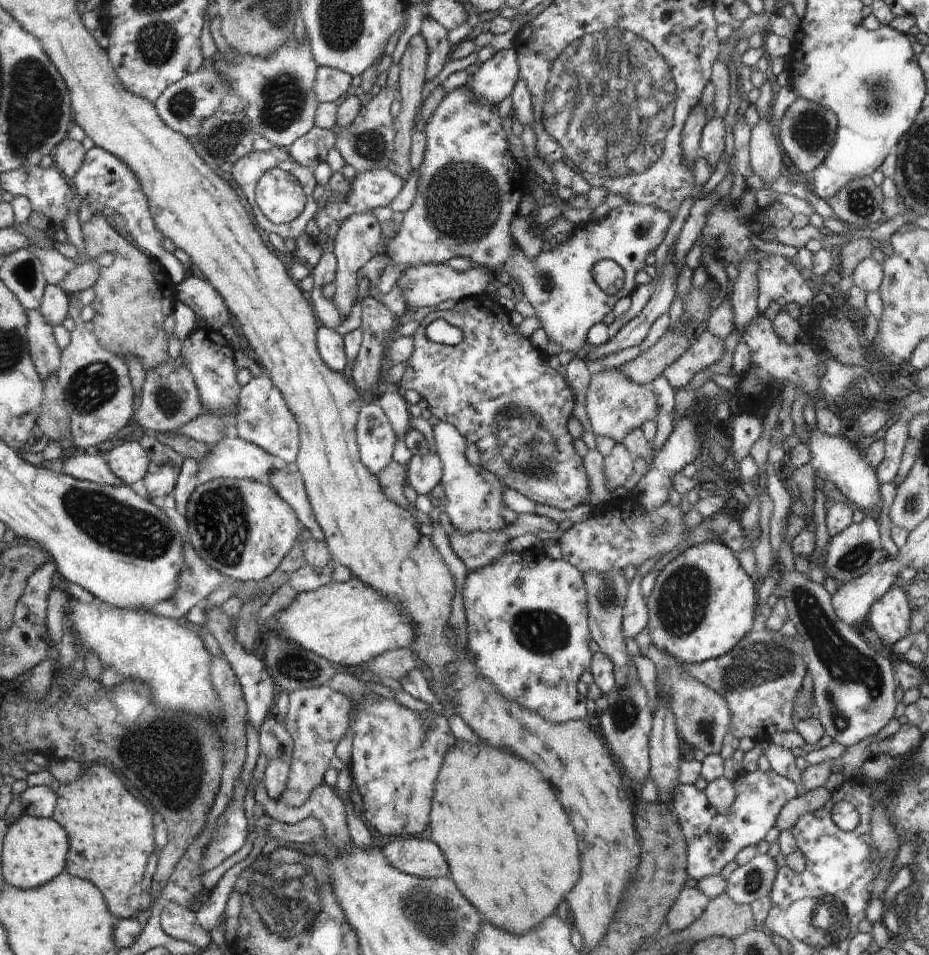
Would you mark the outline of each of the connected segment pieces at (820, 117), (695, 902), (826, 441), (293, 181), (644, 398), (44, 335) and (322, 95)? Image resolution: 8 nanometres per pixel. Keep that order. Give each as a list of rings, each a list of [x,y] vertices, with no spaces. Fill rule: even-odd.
[[[798,97],[793,101],[777,124],[781,148],[786,161],[791,161],[802,172],[813,171],[826,158],[834,142],[837,118],[831,110],[815,102]]]
[[[684,887],[676,897],[676,902],[665,920],[665,929],[667,931],[683,931],[688,928],[693,922],[696,922],[706,905],[709,898],[698,887]]]
[[[807,424],[802,429],[808,433],[808,439],[804,443],[808,445],[811,459],[808,463],[815,470],[815,476],[822,480],[829,480],[851,502],[855,502],[866,512],[879,512],[882,499],[880,492],[880,479],[875,468],[866,460],[864,452],[852,441],[842,435],[829,435],[820,429],[811,429]]]
[[[273,168],[265,172],[255,187],[255,201],[269,221],[280,225],[298,218],[305,207],[305,194],[299,180]]]
[[[613,367],[591,375],[585,396],[584,421],[595,436],[608,436],[622,443],[626,434],[641,427],[645,420],[656,422],[657,412],[656,397],[650,386],[630,380],[620,369]]]
[[[27,309],[26,338],[29,342],[31,361],[44,380],[48,375],[55,374],[61,363],[61,349],[56,345],[52,328],[40,311]]]
[[[318,67],[314,92],[321,103],[338,103],[346,92],[353,92],[352,78],[332,67]]]

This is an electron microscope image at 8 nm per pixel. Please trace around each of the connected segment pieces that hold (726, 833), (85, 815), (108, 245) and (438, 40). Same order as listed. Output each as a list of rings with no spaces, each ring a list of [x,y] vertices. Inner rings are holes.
[[[774,770],[742,772],[733,785],[736,800],[727,815],[720,814],[707,799],[704,791],[696,785],[678,783],[673,790],[673,810],[685,836],[687,851],[687,873],[689,878],[700,880],[720,875],[722,868],[736,860],[737,854],[746,847],[755,846],[764,840],[768,830],[776,824],[780,809],[792,798],[800,795],[795,784]]]
[[[90,764],[77,780],[62,783],[55,791],[56,806],[52,818],[69,836],[69,849],[64,872],[93,882],[103,894],[108,910],[117,919],[135,918],[146,907],[142,879],[148,857],[155,847],[153,811],[130,794],[120,778],[108,767]]]
[[[102,214],[92,215],[90,220],[82,223],[81,231],[88,258],[95,259],[104,252],[112,252],[115,258],[109,267],[101,266],[99,279],[93,286],[94,336],[106,350],[121,359],[124,355],[135,356],[145,372],[165,363],[169,358],[169,338],[164,332],[165,318],[173,314],[177,285],[167,276],[156,258],[148,258],[142,249],[124,239]]]
[[[424,13],[419,33],[425,38],[429,50],[425,74],[427,82],[440,74],[452,45],[448,41],[448,31],[428,14]]]

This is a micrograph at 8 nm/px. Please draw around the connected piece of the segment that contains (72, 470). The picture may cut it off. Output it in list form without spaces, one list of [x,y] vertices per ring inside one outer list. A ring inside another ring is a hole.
[[[73,452],[62,455],[63,467],[66,475],[81,481],[90,481],[99,485],[119,487],[125,482],[116,476],[102,456],[81,454],[75,456]]]

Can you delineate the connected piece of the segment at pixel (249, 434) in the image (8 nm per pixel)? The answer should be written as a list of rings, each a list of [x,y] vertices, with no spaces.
[[[268,374],[252,378],[241,388],[237,404],[237,420],[233,434],[257,444],[278,457],[282,463],[294,463],[299,453],[299,426],[288,408],[282,393],[274,386]]]

